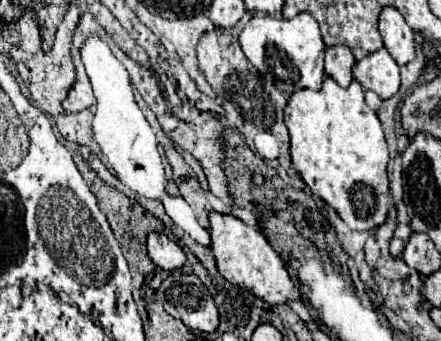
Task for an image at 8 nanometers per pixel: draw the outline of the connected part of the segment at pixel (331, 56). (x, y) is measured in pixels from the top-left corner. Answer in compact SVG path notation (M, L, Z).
M345 45L337 47L327 47L325 51L325 73L335 79L341 87L349 87L353 81L353 67L355 67L355 57Z

